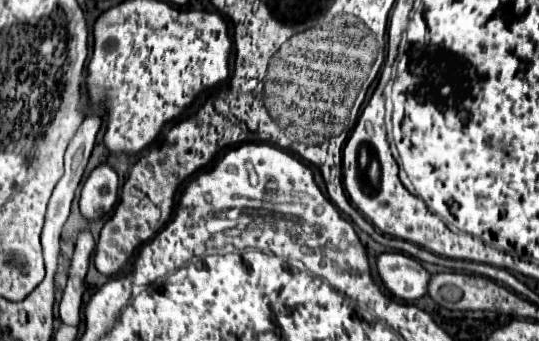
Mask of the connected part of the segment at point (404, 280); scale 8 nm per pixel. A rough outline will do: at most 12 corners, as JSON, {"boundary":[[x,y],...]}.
{"boundary":[[383,252],[379,280],[395,298],[425,294],[429,272],[415,258]]}

